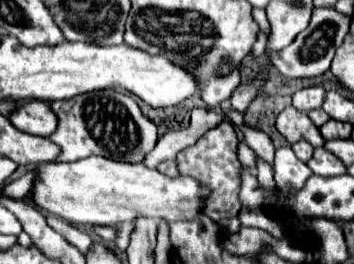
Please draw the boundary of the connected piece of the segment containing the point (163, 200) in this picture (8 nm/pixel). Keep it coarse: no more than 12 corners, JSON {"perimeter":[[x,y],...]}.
{"perimeter":[[85,157],[35,167],[31,201],[73,225],[193,219],[191,177]]}

